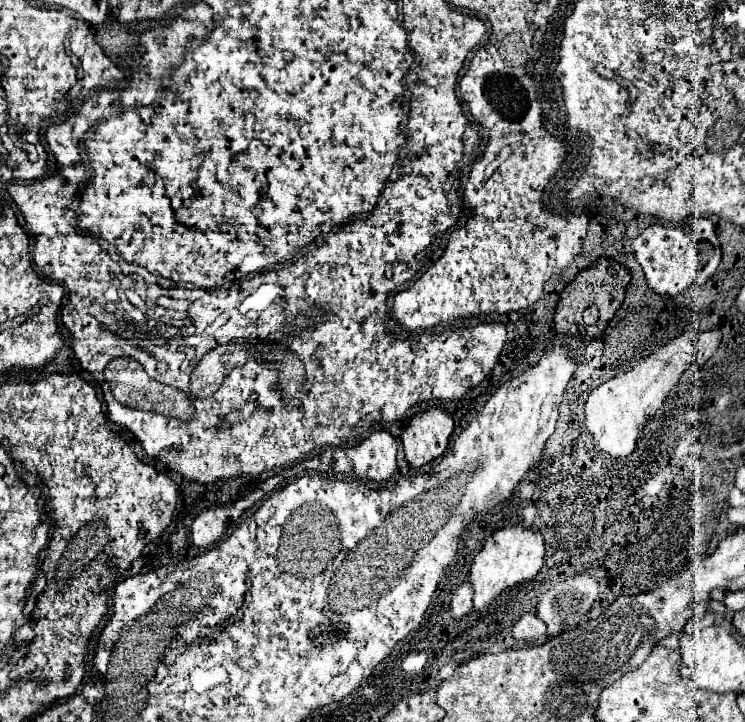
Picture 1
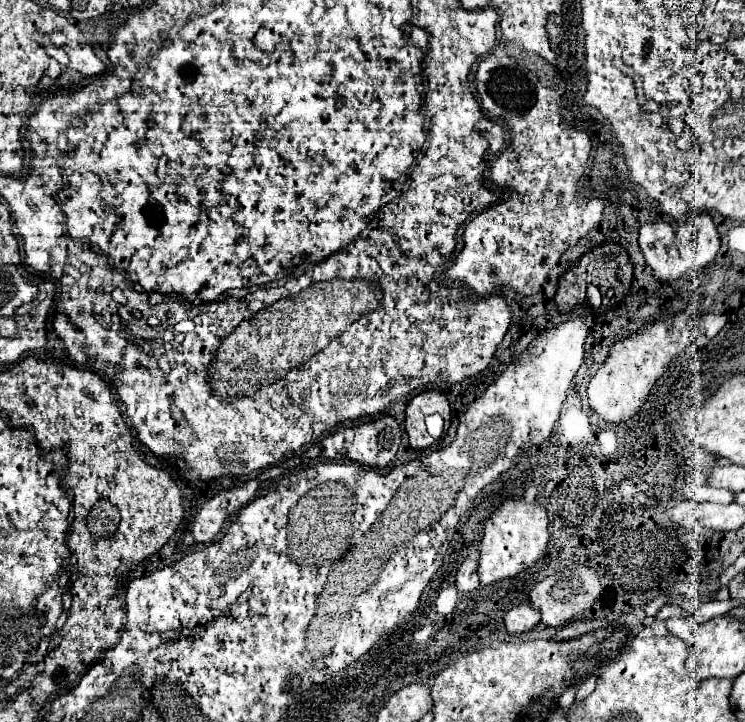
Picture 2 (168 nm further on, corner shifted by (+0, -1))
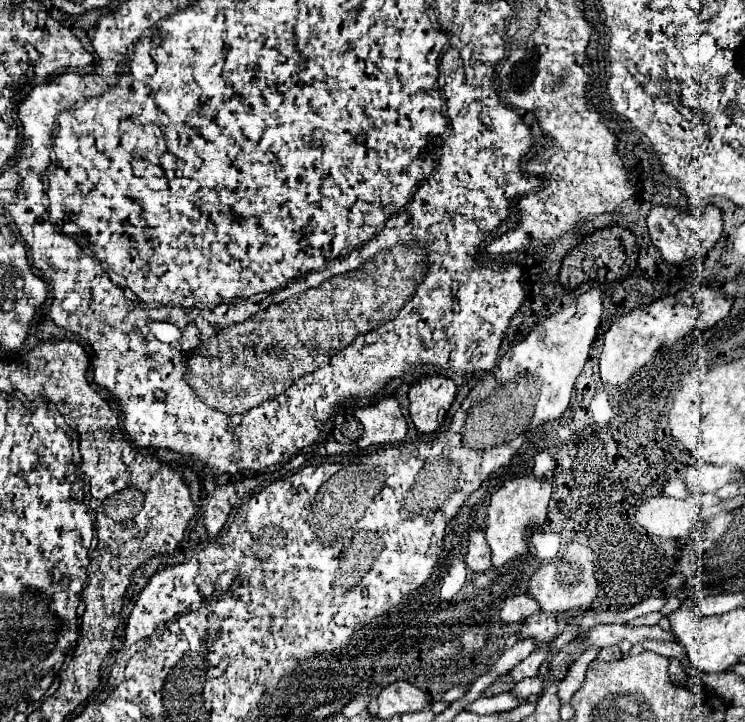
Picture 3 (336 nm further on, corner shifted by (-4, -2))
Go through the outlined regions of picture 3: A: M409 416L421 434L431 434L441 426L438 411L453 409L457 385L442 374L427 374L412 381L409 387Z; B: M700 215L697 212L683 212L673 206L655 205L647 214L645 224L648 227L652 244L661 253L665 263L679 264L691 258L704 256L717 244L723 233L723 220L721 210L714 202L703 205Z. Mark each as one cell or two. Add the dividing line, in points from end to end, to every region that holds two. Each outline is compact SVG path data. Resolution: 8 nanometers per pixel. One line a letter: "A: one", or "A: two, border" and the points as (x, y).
A: one
B: one

